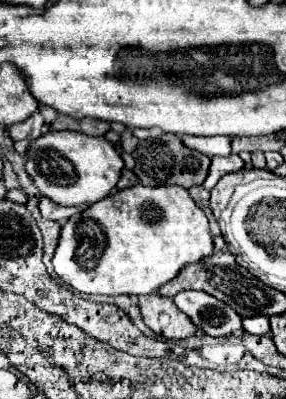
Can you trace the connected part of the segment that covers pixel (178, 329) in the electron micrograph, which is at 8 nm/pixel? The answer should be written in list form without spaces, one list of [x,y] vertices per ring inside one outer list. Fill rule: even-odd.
[[[154,292],[152,296],[138,296],[138,304],[144,324],[166,340],[182,340],[196,332],[192,320],[182,310],[178,310],[172,298],[164,298]]]

